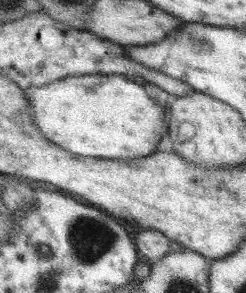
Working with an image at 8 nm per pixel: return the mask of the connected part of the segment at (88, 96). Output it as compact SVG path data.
M81 74L76 76L62 77L57 80L53 80L49 84L45 84L39 87L34 87L27 90L27 97L31 101L31 111L33 111L35 117L35 125L42 131L43 137L47 137L47 141L55 145L62 146L63 149L70 150L71 153L79 154L87 157L97 157L99 159L108 160L131 160L139 157L145 157L156 151L156 145L159 143L162 134L167 132L166 116L163 105L159 105L155 99L151 99L142 85L135 83L131 77L119 74Z

